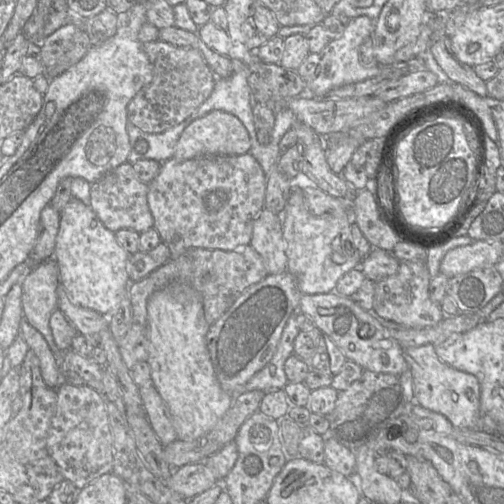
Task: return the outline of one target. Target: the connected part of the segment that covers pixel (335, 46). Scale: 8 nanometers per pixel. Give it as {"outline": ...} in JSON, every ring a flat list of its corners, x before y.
{"outline":[[367,16,351,18,339,37,331,40,320,52,308,54,296,69,296,73,306,85,307,93,315,98,324,98,334,88,360,82,383,72,381,71,382,66,388,65,364,66,359,60,359,48,365,38,372,37,374,21]]}

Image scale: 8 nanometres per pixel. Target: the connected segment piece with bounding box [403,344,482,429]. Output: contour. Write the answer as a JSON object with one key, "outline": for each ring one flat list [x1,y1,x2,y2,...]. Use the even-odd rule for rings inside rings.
{"outline":[[432,344,404,348,403,356,412,373,415,403,445,416,455,427,479,429,481,391,475,376,444,363]]}

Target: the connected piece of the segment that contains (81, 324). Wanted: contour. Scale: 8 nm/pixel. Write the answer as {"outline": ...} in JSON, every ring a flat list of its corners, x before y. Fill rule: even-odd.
{"outline":[[61,283,57,288,57,298,57,309,66,316,78,334,94,338,98,344,98,335,103,329,109,327,109,318,94,310,74,304]]}

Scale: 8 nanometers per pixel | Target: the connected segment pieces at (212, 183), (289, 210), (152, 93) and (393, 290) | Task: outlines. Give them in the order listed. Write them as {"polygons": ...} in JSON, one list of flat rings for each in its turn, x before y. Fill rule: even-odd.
{"polygons":[[[250,153,243,155,200,156,185,161,178,161,174,158,171,158,161,163,158,175,148,184,148,187,148,206,154,219,153,227,159,233,161,242,168,244,172,243,173,241,182,240,185,250,189,248,206,248,220,249,223,251,234,251,250,244,253,232,253,223,264,209,266,176,260,164]],[[292,189,282,214,282,229,286,243,287,272,296,280,302,294,327,294,335,291,339,279,352,269,359,268,362,259,351,239,351,218,334,217,330,214,312,215,306,208,301,189]],[[161,40,145,42,142,44,142,48,143,48,145,54,147,55,149,62,153,66,153,77,152,77,151,82,149,84,145,85,143,88,141,88,137,92,137,94,133,97,133,99,130,101,130,103,128,104,127,118,128,118,128,121,132,125,136,126,137,128,139,128,143,132,162,133,162,132,180,124,181,122,183,122,210,96,210,94,213,91,217,77,214,75,214,73,209,68,209,66,206,64,201,53,194,48,174,46,174,45,171,45,171,44,161,41]],[[400,261,397,272,375,282,372,314,407,327,422,329,438,324,445,318,441,305,431,300,431,281,428,268,422,261]]]}

